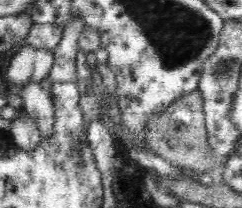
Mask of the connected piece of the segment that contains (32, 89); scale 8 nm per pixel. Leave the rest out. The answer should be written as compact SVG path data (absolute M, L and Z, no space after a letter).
M28 83L28 85L20 87L20 98L21 107L26 110L28 117L34 119L42 137L51 136L54 125L54 105L51 99L51 93L49 93L41 83Z

